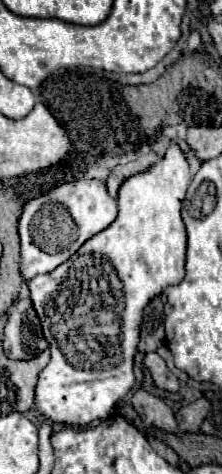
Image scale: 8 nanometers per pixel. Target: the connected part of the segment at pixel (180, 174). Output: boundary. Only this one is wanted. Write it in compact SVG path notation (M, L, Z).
M171 145L159 163L145 173L129 177L121 185L117 199L119 215L107 231L89 239L79 249L79 255L71 255L55 271L29 281L29 299L39 315L51 351L51 361L39 375L35 405L51 421L85 427L91 421L111 415L115 403L135 385L133 357L141 337L143 311L151 299L159 297L169 285L181 283L185 275L187 233L181 221L181 205L189 183L191 173L185 155L177 145Z

